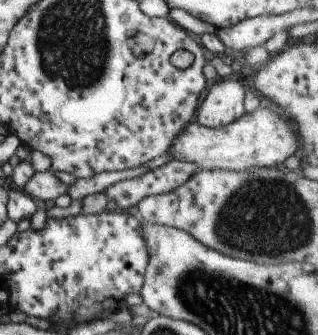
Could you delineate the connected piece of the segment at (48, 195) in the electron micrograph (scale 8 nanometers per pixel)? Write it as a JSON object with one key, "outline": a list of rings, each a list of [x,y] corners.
{"outline":[[[48,169],[44,172],[34,172],[21,190],[35,202],[50,205],[57,197],[67,192],[67,186]]]}

